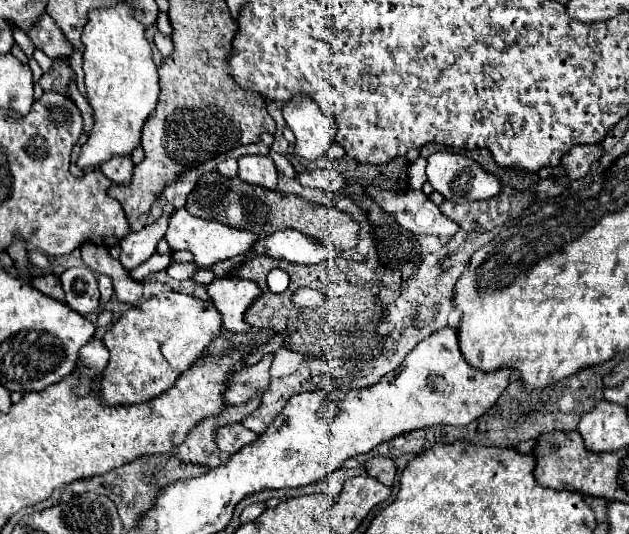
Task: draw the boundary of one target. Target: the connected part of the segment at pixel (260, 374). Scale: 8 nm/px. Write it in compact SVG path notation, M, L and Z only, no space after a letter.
M265 356L255 366L243 366L243 370L235 372L225 392L227 404L243 404L263 396L263 392L267 392L267 386L271 382L271 374L269 374L271 360L273 356Z

